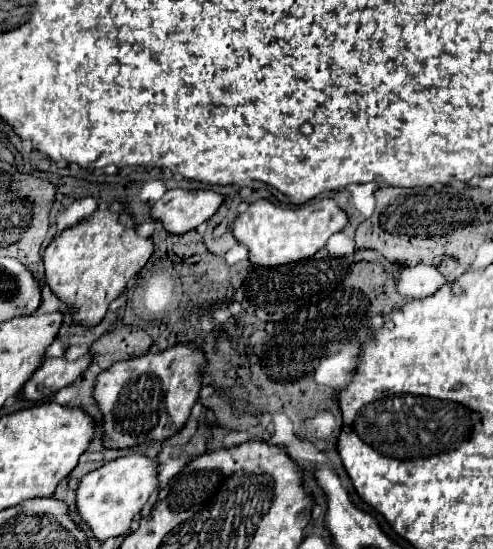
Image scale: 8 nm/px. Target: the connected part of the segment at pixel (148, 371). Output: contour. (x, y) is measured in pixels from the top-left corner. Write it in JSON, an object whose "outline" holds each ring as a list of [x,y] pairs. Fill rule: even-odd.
{"outline":[[[177,344],[173,348],[167,348],[159,354],[147,352],[143,356],[137,356],[135,360],[125,360],[123,364],[113,364],[107,368],[107,372],[101,372],[95,380],[93,396],[95,402],[103,414],[103,446],[109,450],[123,450],[123,448],[135,448],[151,440],[167,440],[183,428],[183,424],[189,418],[189,412],[193,404],[197,402],[197,394],[201,390],[201,368],[203,368],[205,356],[199,348],[191,344]]]}

